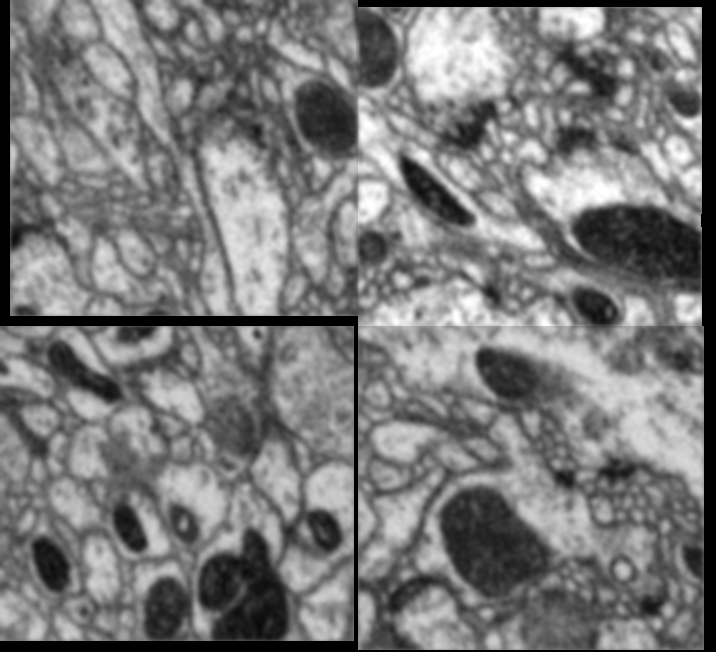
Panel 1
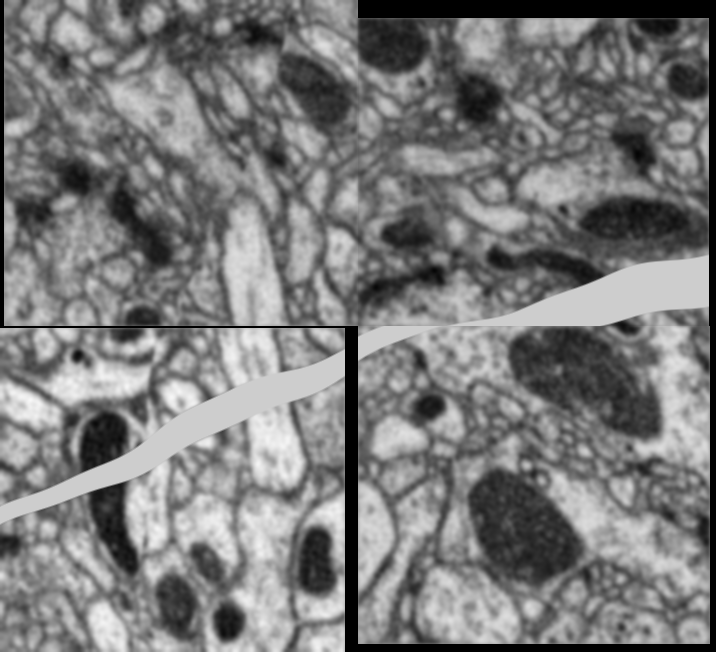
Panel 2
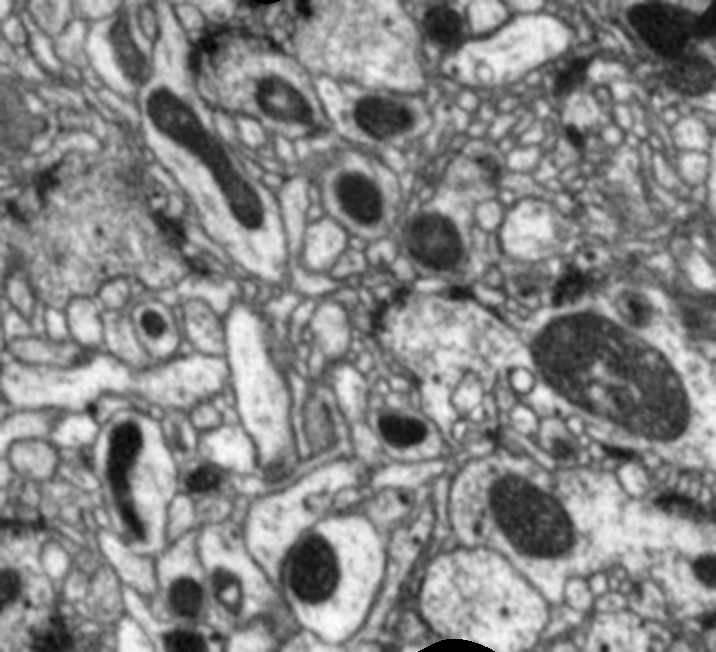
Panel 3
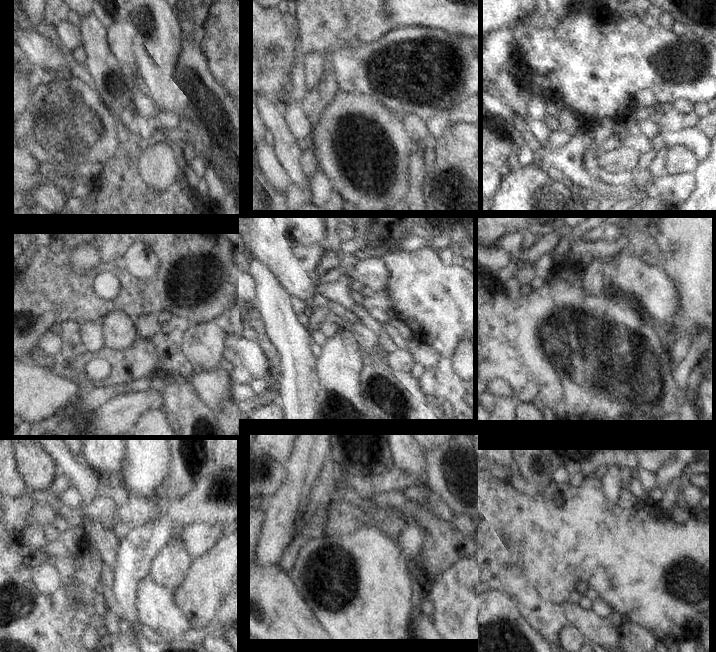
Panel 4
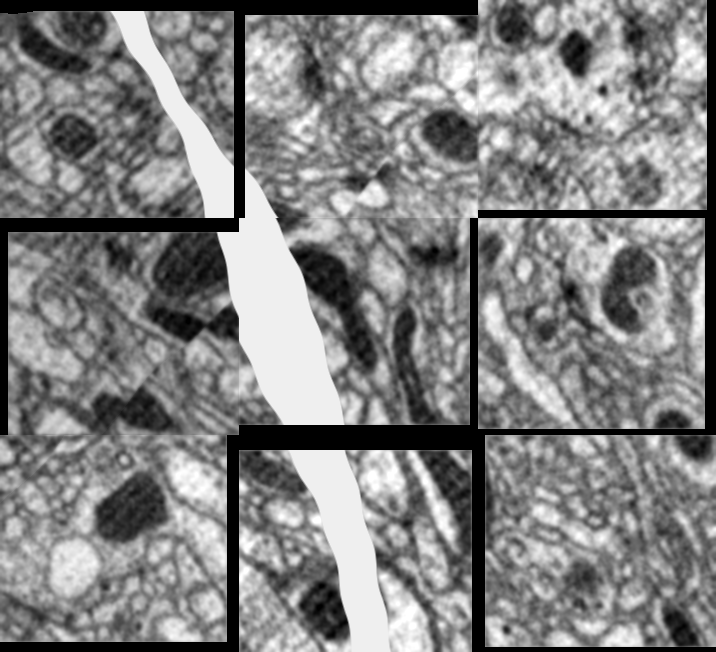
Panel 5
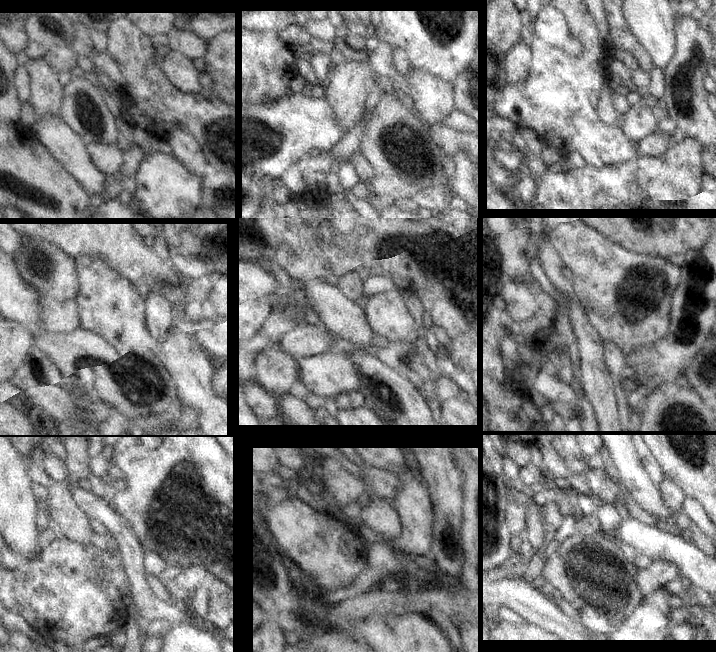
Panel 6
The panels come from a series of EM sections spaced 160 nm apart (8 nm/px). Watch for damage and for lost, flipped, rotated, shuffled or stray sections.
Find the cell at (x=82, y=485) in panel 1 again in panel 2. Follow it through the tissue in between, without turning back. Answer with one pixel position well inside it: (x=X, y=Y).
(x=83, y=547)

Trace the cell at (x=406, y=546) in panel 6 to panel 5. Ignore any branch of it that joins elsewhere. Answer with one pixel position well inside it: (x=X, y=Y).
(x=383, y=482)

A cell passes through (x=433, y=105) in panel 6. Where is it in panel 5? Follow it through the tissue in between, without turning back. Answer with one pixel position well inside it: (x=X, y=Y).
(x=464, y=65)

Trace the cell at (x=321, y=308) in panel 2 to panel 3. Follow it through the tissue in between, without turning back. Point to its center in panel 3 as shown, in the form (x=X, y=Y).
(x=350, y=387)

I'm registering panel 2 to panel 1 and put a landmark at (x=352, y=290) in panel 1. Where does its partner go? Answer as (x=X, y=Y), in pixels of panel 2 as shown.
(x=344, y=282)

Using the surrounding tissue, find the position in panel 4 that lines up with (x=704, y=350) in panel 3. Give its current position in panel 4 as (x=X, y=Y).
(x=674, y=325)

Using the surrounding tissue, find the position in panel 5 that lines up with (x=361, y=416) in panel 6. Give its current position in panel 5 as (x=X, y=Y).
(x=363, y=405)

